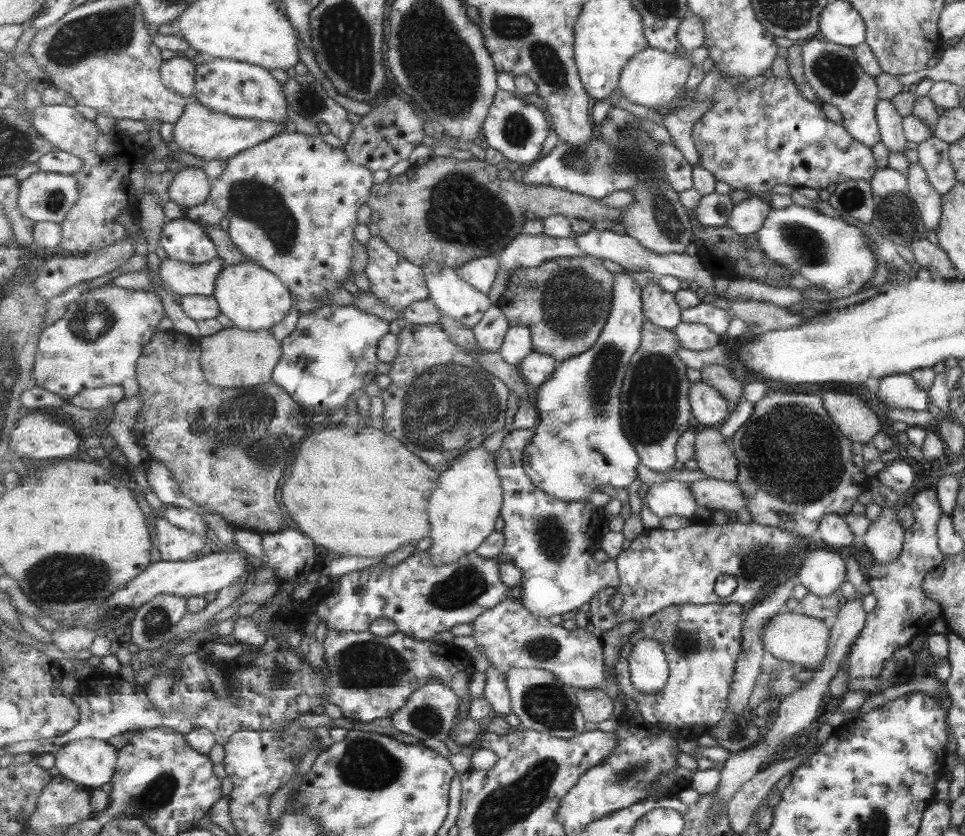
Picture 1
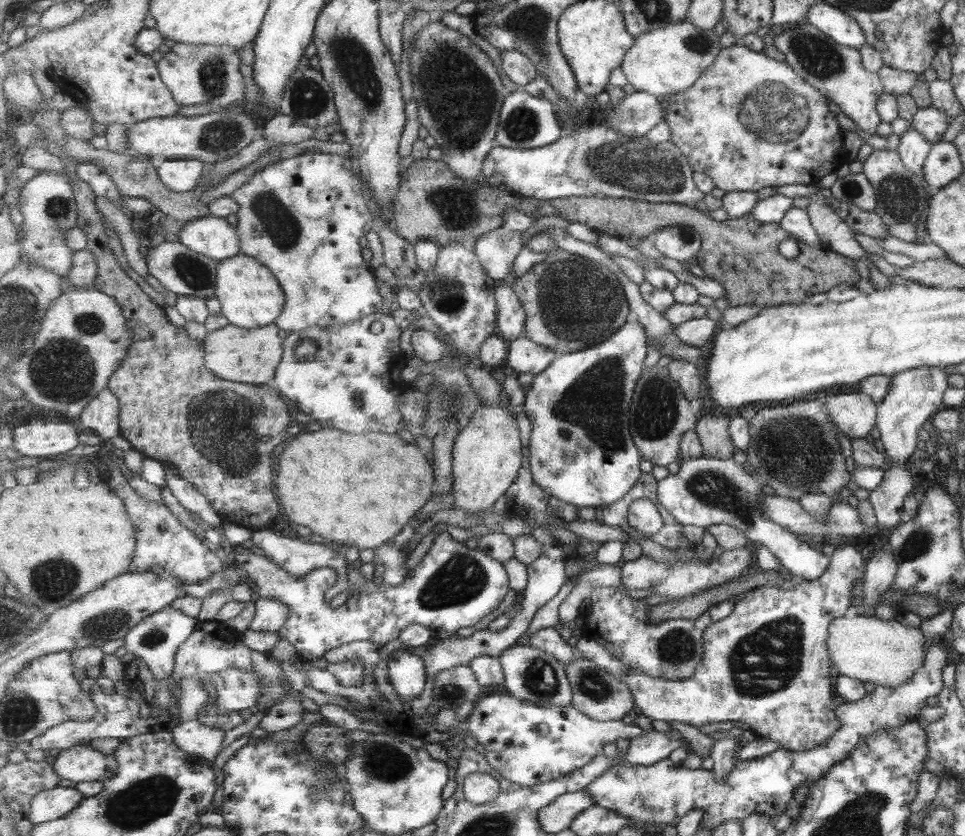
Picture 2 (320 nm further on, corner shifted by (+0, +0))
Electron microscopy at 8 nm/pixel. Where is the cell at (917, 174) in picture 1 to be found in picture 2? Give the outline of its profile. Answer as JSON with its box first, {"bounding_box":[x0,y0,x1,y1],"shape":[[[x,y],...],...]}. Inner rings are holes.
{"bounding_box":[895,127,932,185],"shape":[[[908,127],[899,137],[895,149],[906,169],[914,172],[922,185],[926,185],[922,180],[922,164],[931,147],[932,142],[925,140],[913,127]]]}

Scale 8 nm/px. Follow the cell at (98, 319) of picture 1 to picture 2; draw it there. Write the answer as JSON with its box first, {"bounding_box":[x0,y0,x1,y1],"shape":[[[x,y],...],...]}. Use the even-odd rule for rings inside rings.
{"bounding_box":[8,286,132,420],"shape":[[[95,286],[71,288],[48,306],[34,345],[19,360],[8,366],[8,385],[21,389],[25,398],[43,409],[59,410],[69,420],[80,420],[90,401],[97,398],[110,384],[111,377],[122,365],[132,343],[132,330],[122,306],[116,298]]]}

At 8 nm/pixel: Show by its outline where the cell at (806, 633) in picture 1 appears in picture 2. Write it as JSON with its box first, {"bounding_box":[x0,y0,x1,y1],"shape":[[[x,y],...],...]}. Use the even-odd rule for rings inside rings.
{"bounding_box":[826,615,926,688],"shape":[[[865,615],[836,618],[830,622],[826,643],[837,674],[881,687],[897,688],[905,684],[926,658],[921,629],[904,626],[895,618],[885,621]]]}

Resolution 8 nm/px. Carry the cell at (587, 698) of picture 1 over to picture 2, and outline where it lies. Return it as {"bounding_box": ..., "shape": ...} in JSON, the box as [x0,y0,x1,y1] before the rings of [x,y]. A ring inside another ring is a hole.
{"bounding_box":[566,658,637,721],"shape":[[[576,658],[566,666],[568,679],[573,687],[573,707],[591,718],[608,721],[623,720],[625,716],[636,713],[637,707],[631,687],[619,677],[615,678],[606,668],[597,666],[593,660]]]}

